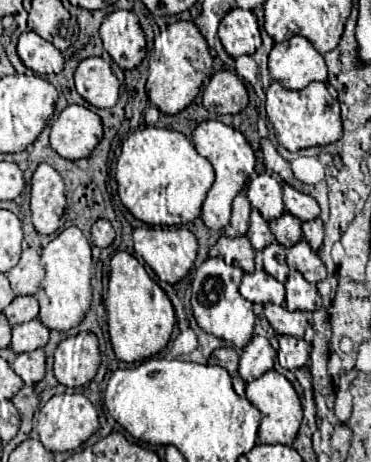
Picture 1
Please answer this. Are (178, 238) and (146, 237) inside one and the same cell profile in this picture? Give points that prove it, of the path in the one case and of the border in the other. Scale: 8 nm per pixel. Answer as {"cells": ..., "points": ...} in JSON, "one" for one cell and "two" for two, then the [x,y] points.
{"cells":"one","points":[[162,237]]}

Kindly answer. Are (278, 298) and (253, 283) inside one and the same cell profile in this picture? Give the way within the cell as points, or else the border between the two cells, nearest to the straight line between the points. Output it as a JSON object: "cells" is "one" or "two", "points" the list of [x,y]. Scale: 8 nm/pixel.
{"cells":"one","points":[[275,294]]}

